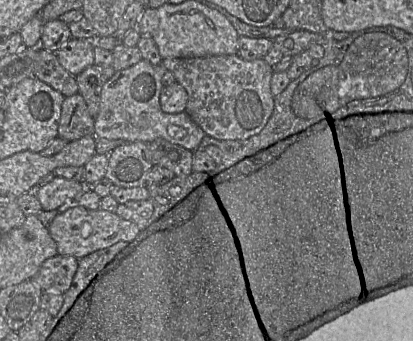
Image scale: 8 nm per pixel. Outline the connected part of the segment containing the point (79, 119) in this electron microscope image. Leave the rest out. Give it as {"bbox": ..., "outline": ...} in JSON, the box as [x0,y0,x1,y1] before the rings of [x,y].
{"bbox":[58,93,94,142],"outline":[[[79,93],[66,97],[62,104],[58,137],[71,142],[94,133],[93,118]]]}

